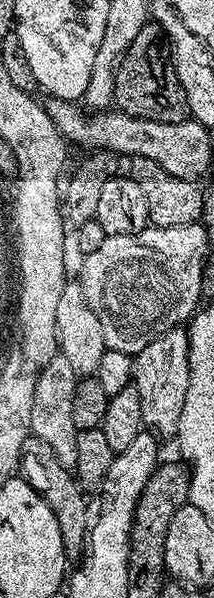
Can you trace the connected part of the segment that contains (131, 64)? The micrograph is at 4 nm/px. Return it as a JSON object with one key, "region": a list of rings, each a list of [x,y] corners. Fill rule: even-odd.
{"region":[[[149,21],[137,33],[133,45],[129,45],[127,56],[115,74],[114,106],[129,117],[141,117],[145,121],[169,121],[176,123],[188,118],[189,112],[185,89],[178,81],[172,63],[172,52],[162,28]]]}

